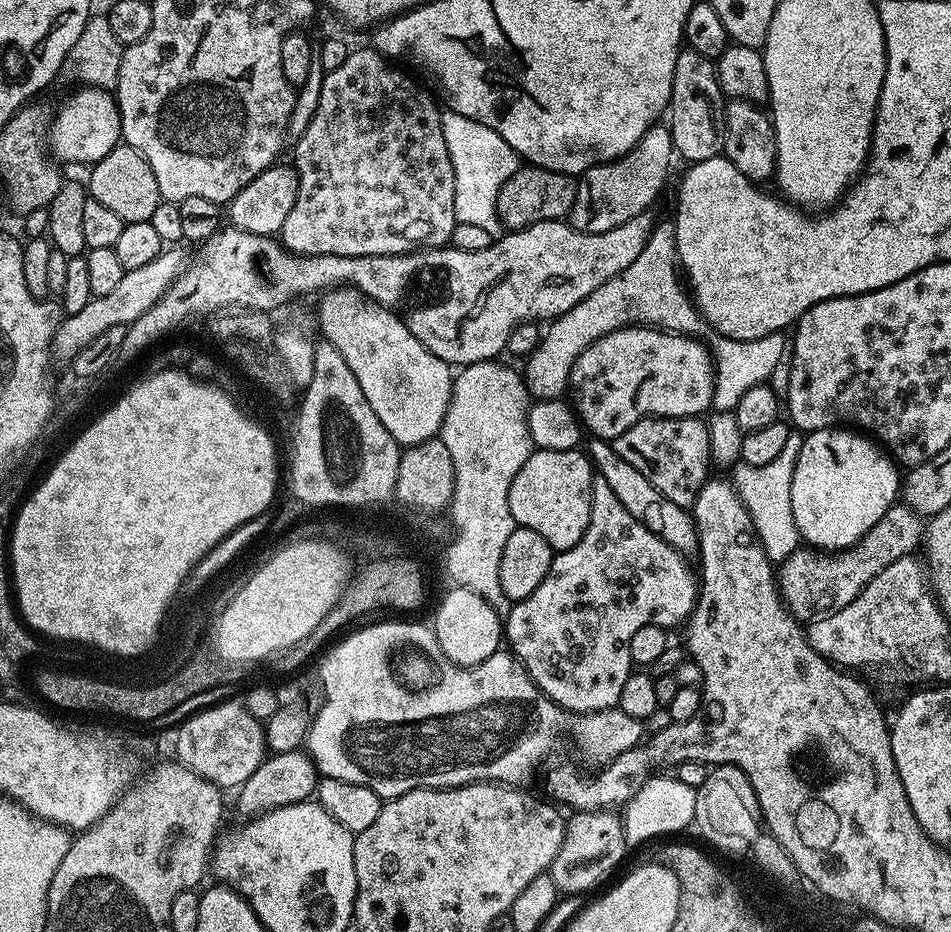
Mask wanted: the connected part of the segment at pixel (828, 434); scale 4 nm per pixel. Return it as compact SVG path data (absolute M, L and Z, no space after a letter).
M837 426L807 433L794 466L794 482L790 482L790 506L794 506L801 541L817 550L839 550L856 544L897 503L902 492L899 470L897 461L875 439L859 431Z

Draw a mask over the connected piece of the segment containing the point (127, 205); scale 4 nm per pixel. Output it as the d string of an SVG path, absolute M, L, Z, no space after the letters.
M126 143L117 144L106 158L102 158L97 164L91 165L92 172L86 179L86 192L89 197L102 206L106 206L118 218L122 218L125 224L134 222L151 221L154 210L158 210L161 204L160 191L158 190L158 178L154 178L154 170L150 170L150 162L138 154Z

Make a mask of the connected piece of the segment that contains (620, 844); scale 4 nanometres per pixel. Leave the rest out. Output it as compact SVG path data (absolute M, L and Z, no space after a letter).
M576 810L573 811L571 815L567 817L565 826L564 826L564 837L562 838L562 846L558 846L558 854L554 858L554 862L552 863L550 869L550 875L552 881L554 882L554 886L556 887L557 893L564 894L564 892L569 892L570 895L576 896L579 892L588 892L591 888L596 888L600 883L603 882L604 879L607 878L608 875L611 874L612 871L615 870L616 867L620 864L620 859L624 856L624 851L626 851L626 845L624 843L624 821L621 819L619 815L616 816L612 810Z

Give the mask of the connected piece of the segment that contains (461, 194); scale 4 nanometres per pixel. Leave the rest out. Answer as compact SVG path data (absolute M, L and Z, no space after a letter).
M451 110L441 111L442 138L446 138L446 150L454 166L454 214L456 223L466 222L478 226L496 238L501 235L502 225L496 213L496 202L502 186L522 167L521 157L517 156L501 136L490 126L474 122Z

